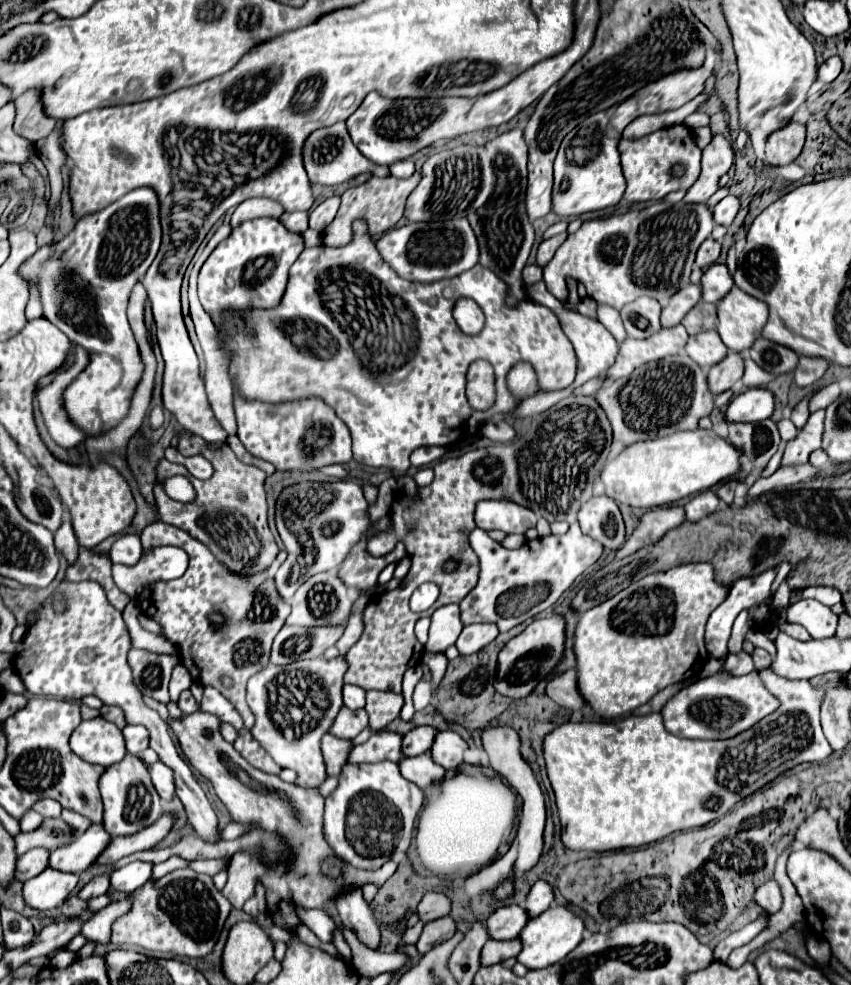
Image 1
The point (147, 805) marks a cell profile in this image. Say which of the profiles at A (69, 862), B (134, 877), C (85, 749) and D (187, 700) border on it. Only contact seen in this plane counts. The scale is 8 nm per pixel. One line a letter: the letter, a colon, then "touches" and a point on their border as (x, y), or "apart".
A: touches (105, 829)
B: apart
C: touches (117, 762)
D: apart

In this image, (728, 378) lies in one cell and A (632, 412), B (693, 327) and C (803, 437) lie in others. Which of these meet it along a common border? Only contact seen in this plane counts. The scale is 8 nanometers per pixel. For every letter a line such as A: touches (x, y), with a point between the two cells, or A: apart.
A: touches (708, 385)
B: apart
C: apart

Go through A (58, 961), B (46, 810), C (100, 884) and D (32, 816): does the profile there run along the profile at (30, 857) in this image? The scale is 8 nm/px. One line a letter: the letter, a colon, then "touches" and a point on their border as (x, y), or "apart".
A: apart
B: apart
C: apart
D: apart

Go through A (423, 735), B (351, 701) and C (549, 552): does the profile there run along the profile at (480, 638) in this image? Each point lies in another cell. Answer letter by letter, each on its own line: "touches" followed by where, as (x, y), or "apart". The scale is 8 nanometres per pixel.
A: apart
B: apart
C: touches (485, 621)

